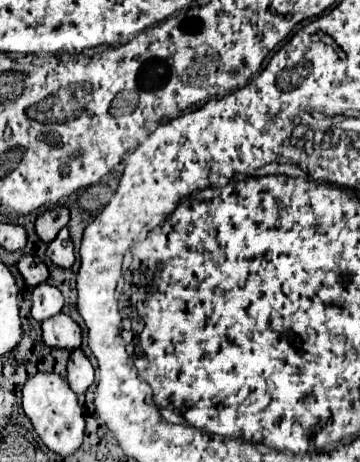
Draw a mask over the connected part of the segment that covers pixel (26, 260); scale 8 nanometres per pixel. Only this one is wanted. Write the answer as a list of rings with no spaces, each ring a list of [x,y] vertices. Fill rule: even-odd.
[[[22,255],[18,261],[18,271],[30,287],[36,287],[48,279],[48,267],[38,255]]]

